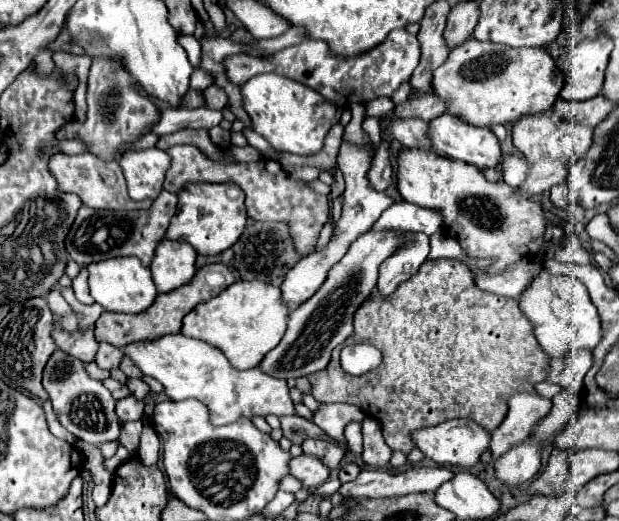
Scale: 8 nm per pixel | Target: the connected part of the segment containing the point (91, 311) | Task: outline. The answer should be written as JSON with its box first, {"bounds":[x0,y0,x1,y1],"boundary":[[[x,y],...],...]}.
{"bounds":[61,288,103,331],"boundary":[[[61,288],[61,294],[65,296],[65,300],[69,302],[72,309],[82,315],[82,320],[79,324],[80,331],[84,331],[90,325],[94,324],[103,312],[102,306],[97,303],[90,306],[79,303],[79,300],[75,298],[75,294],[73,294],[71,288]]]}

